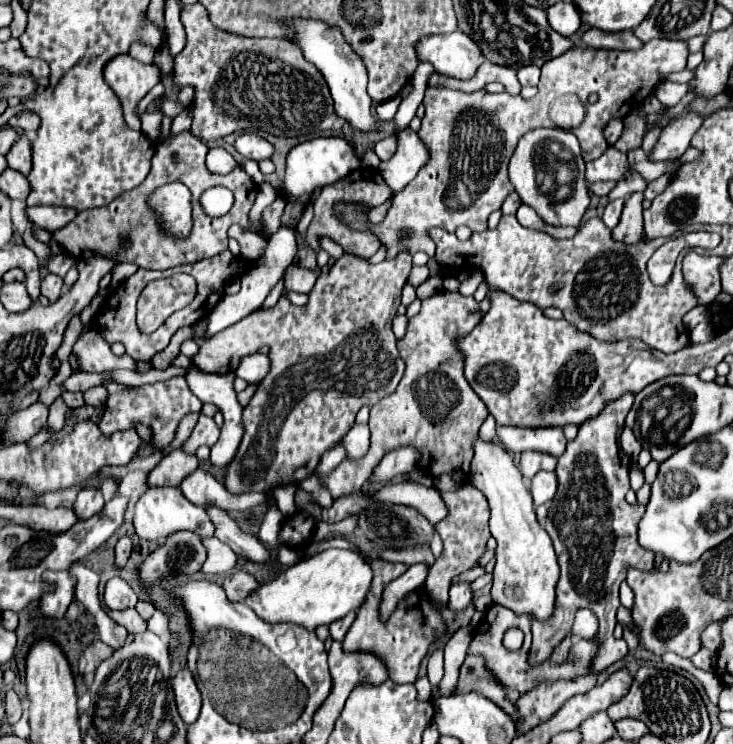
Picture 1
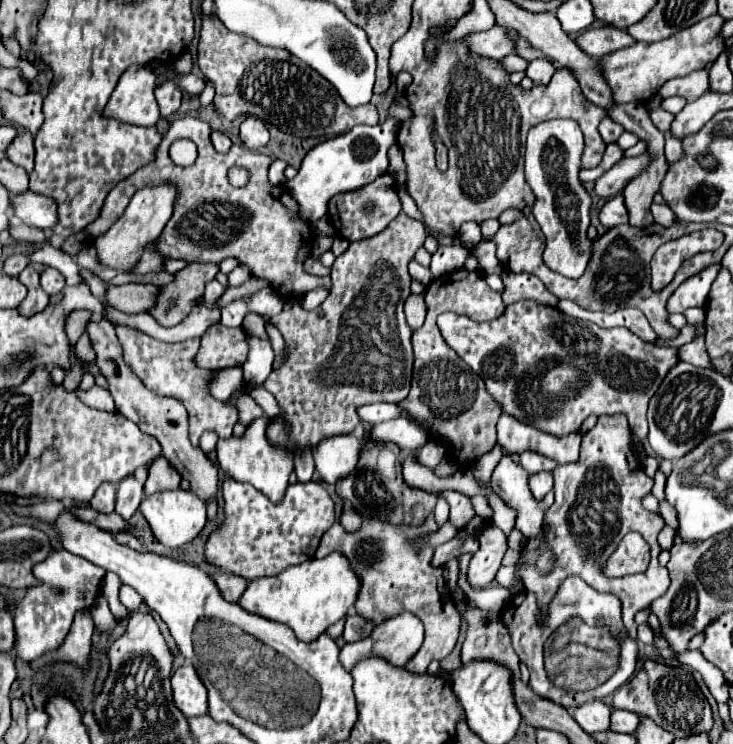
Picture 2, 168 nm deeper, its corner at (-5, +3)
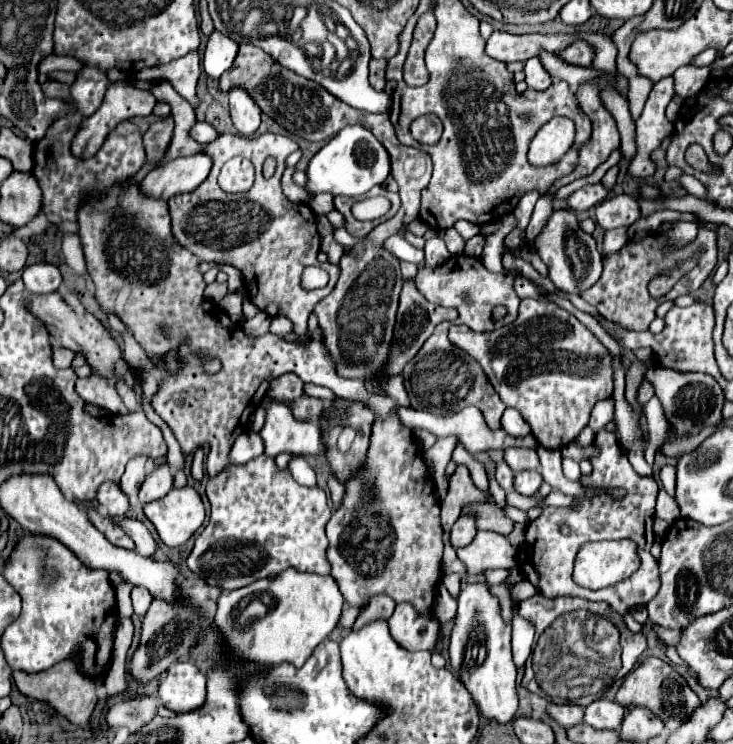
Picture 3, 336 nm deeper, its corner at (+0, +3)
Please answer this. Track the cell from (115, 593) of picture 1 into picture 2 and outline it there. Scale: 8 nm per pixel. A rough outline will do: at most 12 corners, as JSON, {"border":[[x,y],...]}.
{"border":[[121,585],[119,601],[129,609],[137,611],[141,605],[139,593],[129,585]]}

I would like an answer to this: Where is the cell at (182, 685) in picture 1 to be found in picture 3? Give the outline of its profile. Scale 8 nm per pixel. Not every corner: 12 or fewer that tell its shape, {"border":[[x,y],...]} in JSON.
{"border":[[174,663],[158,695],[174,713],[206,701],[206,675]]}

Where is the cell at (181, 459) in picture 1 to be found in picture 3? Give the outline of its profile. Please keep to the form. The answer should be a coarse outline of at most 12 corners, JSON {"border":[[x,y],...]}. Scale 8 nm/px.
{"border":[[168,465],[146,477],[138,497],[142,503],[162,499],[172,489]]}

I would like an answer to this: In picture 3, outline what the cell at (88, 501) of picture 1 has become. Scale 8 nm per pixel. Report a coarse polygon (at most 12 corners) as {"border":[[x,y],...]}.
{"border":[[104,483],[98,503],[114,517],[130,509],[120,483]]}

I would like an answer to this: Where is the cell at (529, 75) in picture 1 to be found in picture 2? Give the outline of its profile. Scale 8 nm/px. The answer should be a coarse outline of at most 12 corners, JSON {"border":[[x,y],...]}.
{"border":[[543,59],[529,61],[527,77],[535,85],[551,81],[555,67]]}

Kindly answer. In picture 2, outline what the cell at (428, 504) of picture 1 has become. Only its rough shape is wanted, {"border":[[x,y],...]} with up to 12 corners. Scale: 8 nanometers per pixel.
{"border":[[441,491],[451,509],[449,521],[455,527],[475,515],[469,499],[457,491]]}

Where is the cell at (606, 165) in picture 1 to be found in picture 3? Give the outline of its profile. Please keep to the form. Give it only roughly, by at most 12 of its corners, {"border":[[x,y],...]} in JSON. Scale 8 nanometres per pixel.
{"border":[[552,195],[542,197],[530,223],[526,239],[534,241],[552,213]]}

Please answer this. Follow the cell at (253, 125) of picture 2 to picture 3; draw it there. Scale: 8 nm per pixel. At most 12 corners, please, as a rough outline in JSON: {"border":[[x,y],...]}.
{"border":[[242,87],[230,89],[230,117],[238,133],[254,135],[260,109]]}

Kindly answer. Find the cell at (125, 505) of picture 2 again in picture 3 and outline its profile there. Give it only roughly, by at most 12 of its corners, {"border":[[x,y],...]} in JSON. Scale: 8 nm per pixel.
{"border":[[146,455],[132,457],[120,485],[130,499],[136,499],[146,479]]}

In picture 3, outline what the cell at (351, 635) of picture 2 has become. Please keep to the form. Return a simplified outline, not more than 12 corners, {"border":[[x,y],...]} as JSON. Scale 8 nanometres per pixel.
{"border":[[372,597],[360,613],[354,629],[374,621],[390,619],[394,599]]}

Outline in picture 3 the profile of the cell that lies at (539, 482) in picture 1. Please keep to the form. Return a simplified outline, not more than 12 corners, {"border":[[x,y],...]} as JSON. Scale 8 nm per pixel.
{"border":[[522,471],[514,477],[514,489],[534,495],[542,483],[538,471]]}

